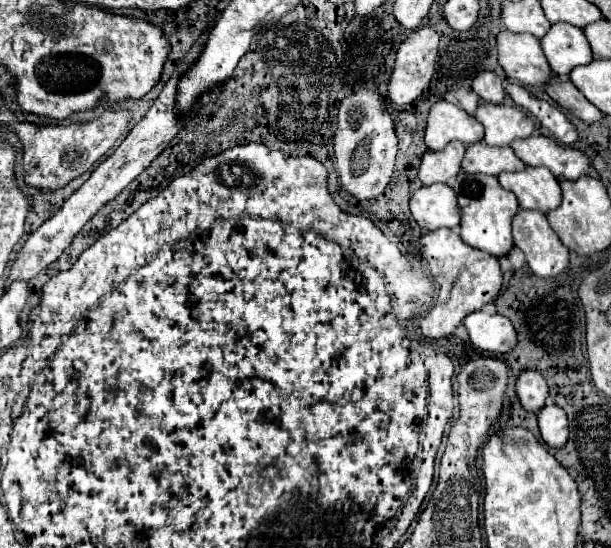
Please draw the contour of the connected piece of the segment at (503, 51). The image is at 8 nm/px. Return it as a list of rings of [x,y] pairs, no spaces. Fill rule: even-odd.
[[[500,30],[496,34],[498,46],[498,64],[512,78],[528,86],[542,86],[552,70],[546,62],[546,56],[540,48],[538,38],[510,30]]]

